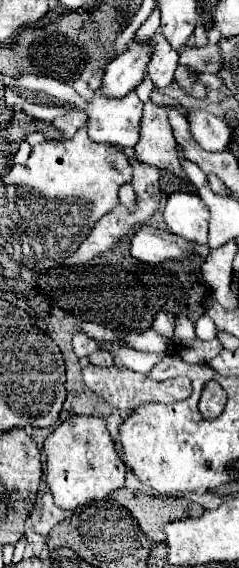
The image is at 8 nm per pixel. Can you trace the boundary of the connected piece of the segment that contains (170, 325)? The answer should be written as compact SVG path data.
M156 312L154 314L154 320L152 320L152 330L166 336L166 338L172 338L172 332L174 332L174 316L166 314L166 312Z

